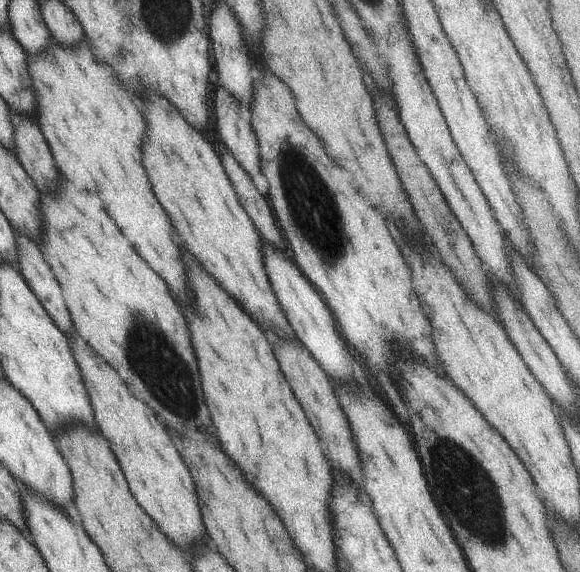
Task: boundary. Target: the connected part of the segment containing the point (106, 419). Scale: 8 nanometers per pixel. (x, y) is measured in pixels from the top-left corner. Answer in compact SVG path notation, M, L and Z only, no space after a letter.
M75 330L68 340L89 396L95 424L122 466L134 498L176 546L186 550L190 544L200 542L204 528L194 494L195 484L172 442L172 436L164 424L158 422L154 412L128 392L116 371L110 365L106 366L102 357Z

